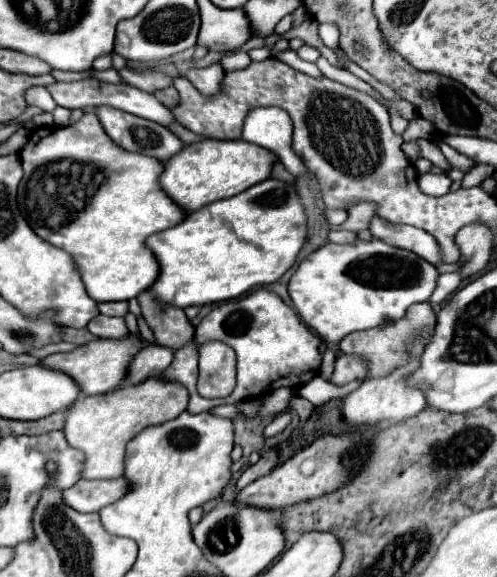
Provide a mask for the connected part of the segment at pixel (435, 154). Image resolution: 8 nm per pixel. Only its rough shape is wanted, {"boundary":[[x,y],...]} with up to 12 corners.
{"boundary":[[415,140],[419,158],[431,164],[451,168],[433,140]]}

